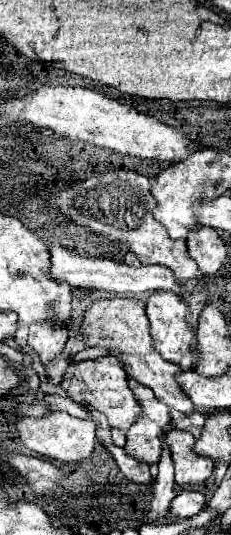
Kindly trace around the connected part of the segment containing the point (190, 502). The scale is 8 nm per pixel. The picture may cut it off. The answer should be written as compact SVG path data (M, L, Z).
M181 491L171 503L171 515L177 519L193 517L205 509L205 495L199 491Z

